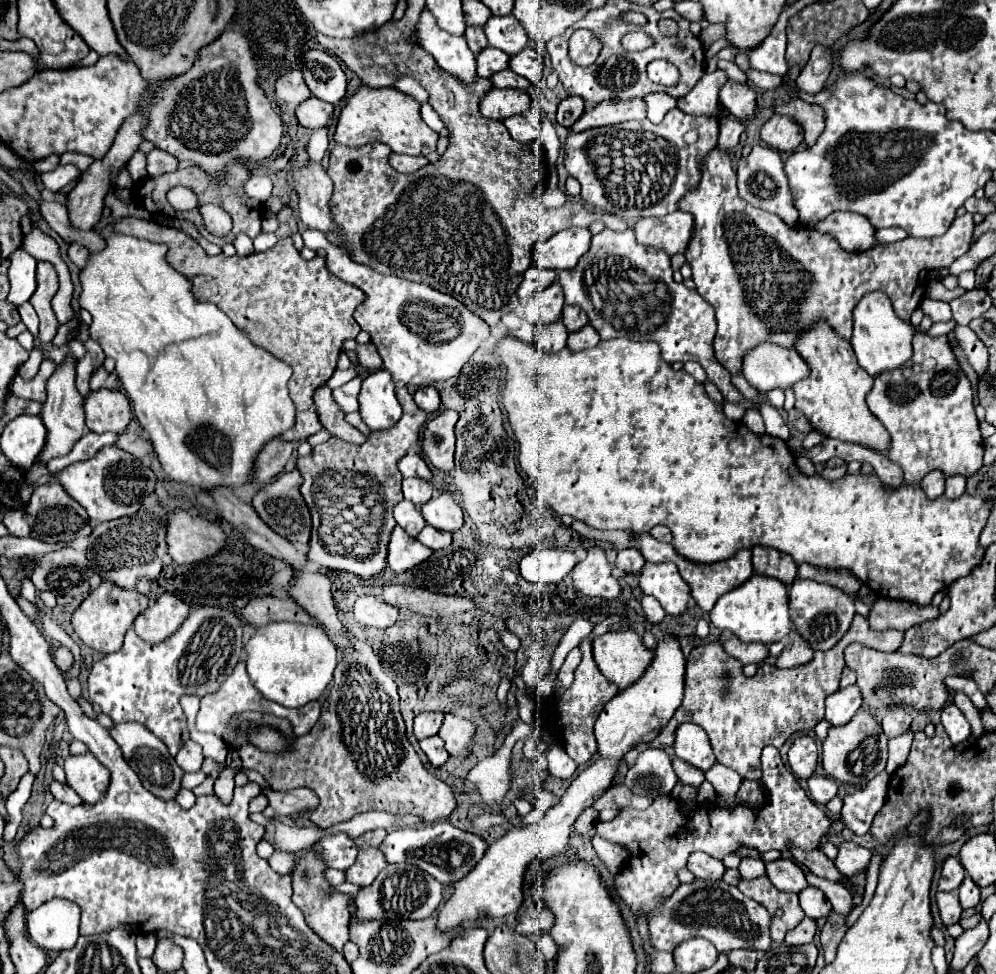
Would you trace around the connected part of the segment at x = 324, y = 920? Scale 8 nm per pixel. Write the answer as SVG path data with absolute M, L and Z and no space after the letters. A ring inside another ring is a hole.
M302 850L300 858L296 860L296 866L292 868L290 876L292 876L292 902L304 912L306 922L312 926L312 930L324 940L328 942L332 948L336 948L338 952L344 948L344 944L348 942L348 922L350 922L350 912L348 912L348 894L336 892L330 882L326 880L324 872L328 870L328 866L324 864L324 860L316 860L316 856L312 856L312 850Z

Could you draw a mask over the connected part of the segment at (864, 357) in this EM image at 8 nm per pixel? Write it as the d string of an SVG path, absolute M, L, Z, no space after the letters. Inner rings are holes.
M868 292L854 308L854 330L852 330L852 350L858 358L858 364L870 374L876 376L886 370L902 366L912 356L912 336L914 328L910 322L904 322L896 316L888 296L884 292Z

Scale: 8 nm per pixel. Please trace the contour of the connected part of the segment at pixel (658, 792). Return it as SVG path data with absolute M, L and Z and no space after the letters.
M648 748L636 760L636 764L628 770L624 784L640 796L656 798L668 796L676 786L678 778L672 770L670 758L660 748Z

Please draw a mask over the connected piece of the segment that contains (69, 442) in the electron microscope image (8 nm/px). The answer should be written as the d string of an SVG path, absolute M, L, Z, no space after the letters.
M66 358L62 364L58 364L56 372L52 374L52 378L48 380L48 400L42 406L40 418L44 422L44 426L48 428L48 436L46 436L46 444L44 444L44 452L40 452L40 464L46 464L48 460L56 458L56 456L64 456L72 450L72 446L84 436L86 426L84 426L84 396L76 390L76 370L74 370L76 360L74 358Z

